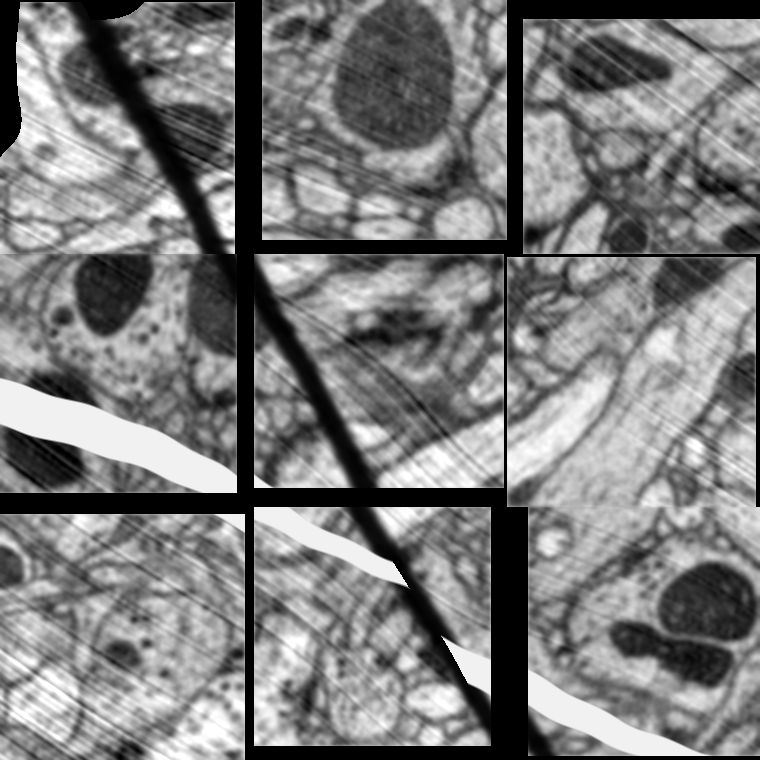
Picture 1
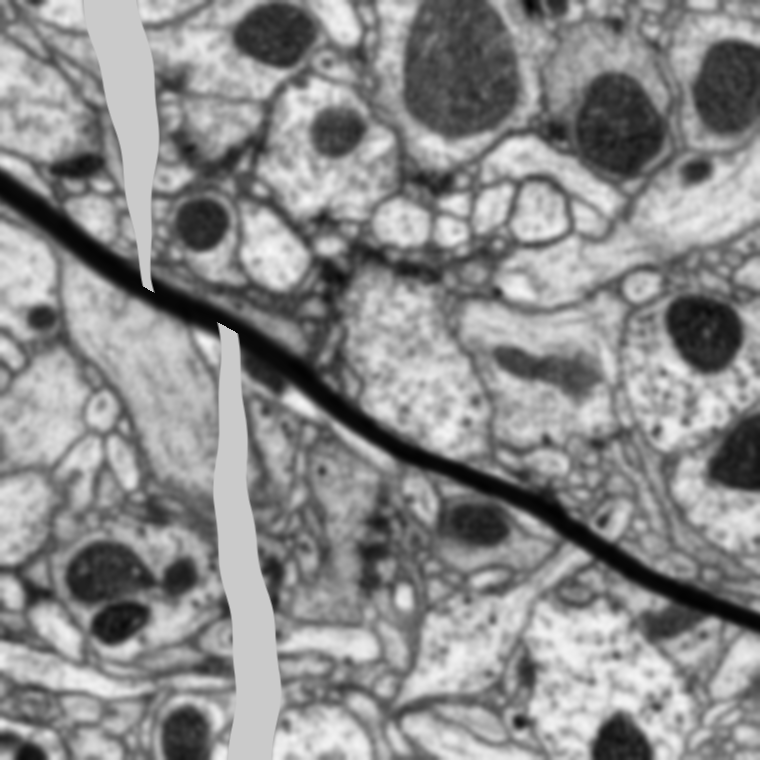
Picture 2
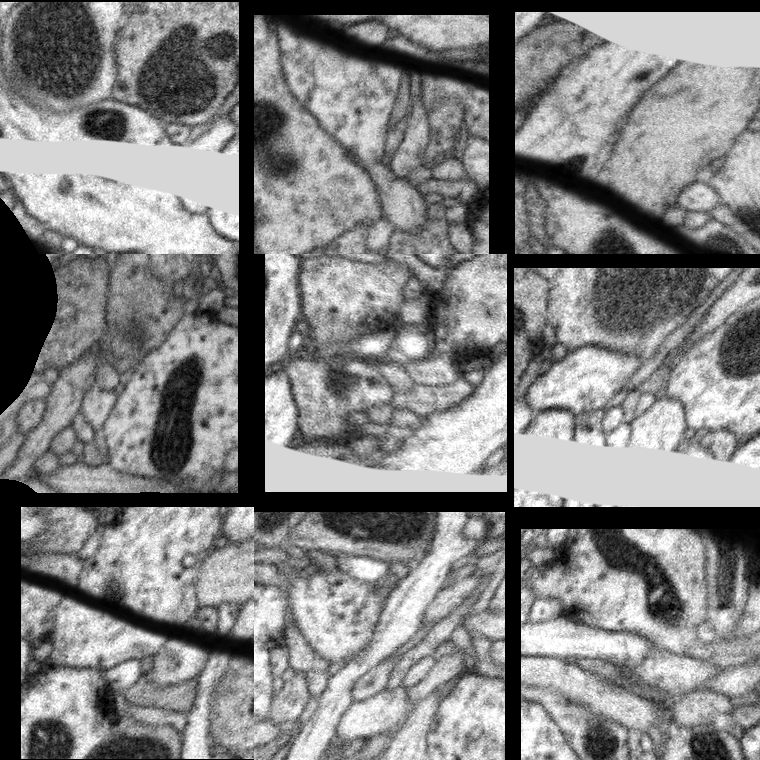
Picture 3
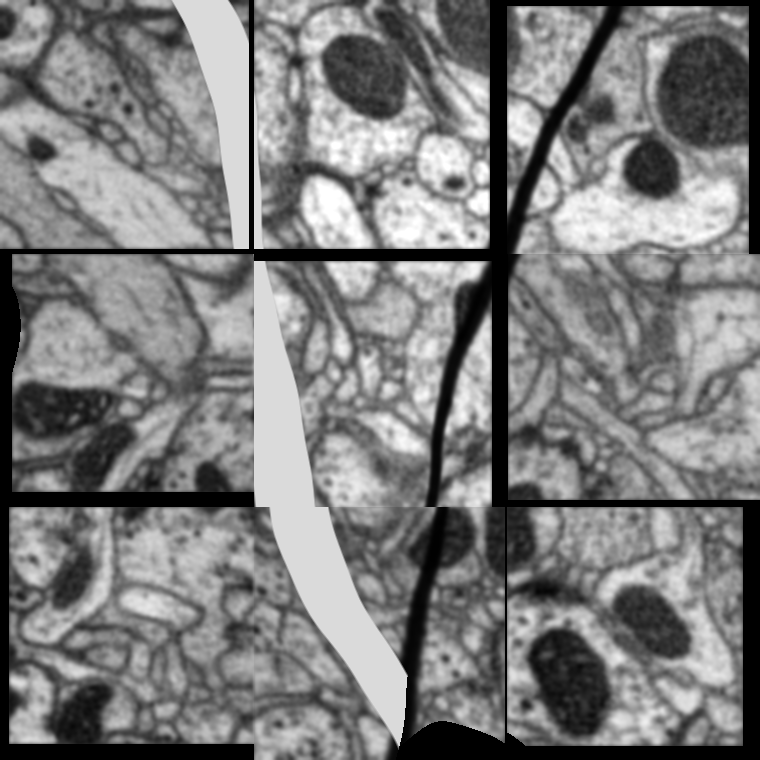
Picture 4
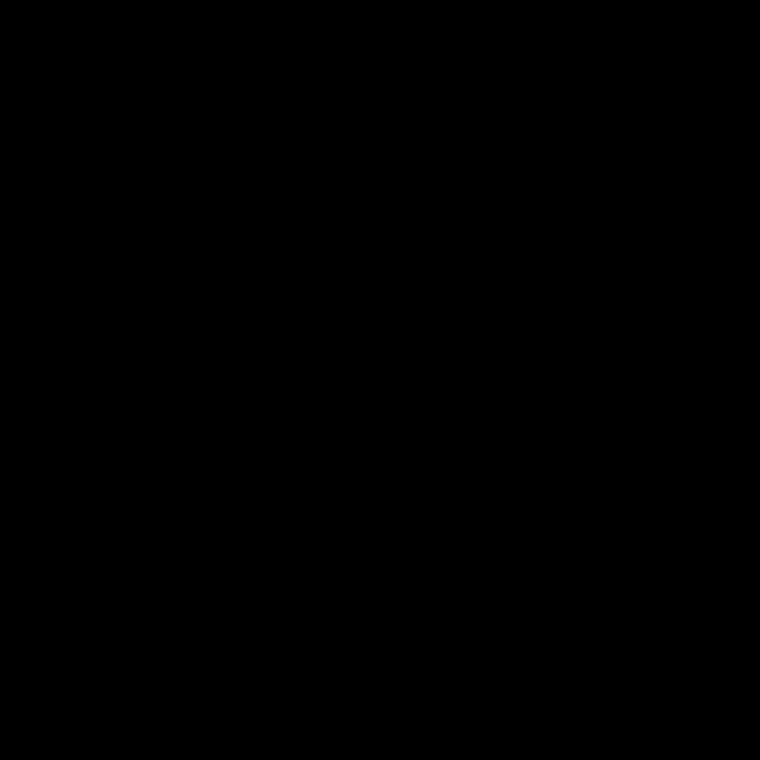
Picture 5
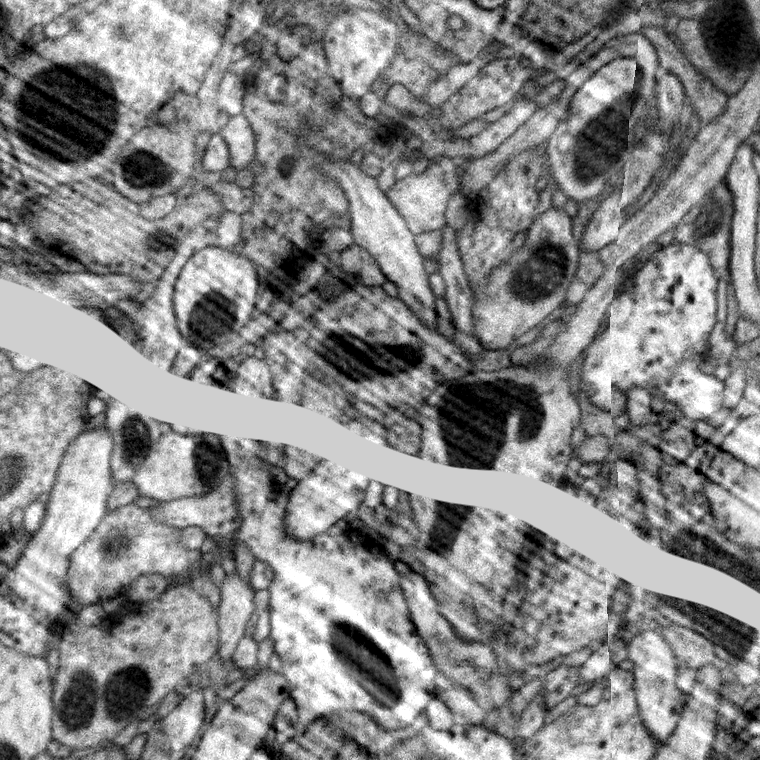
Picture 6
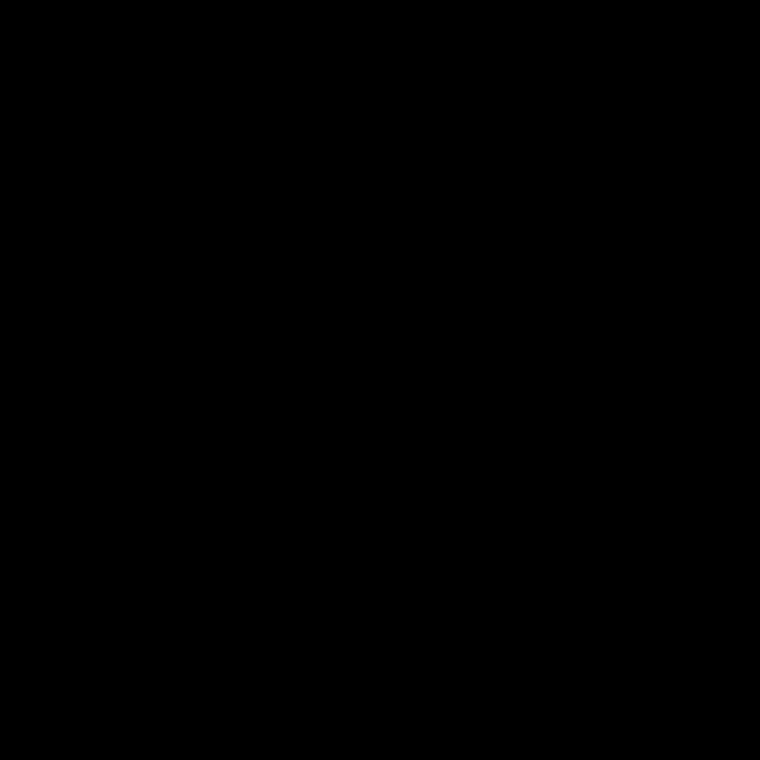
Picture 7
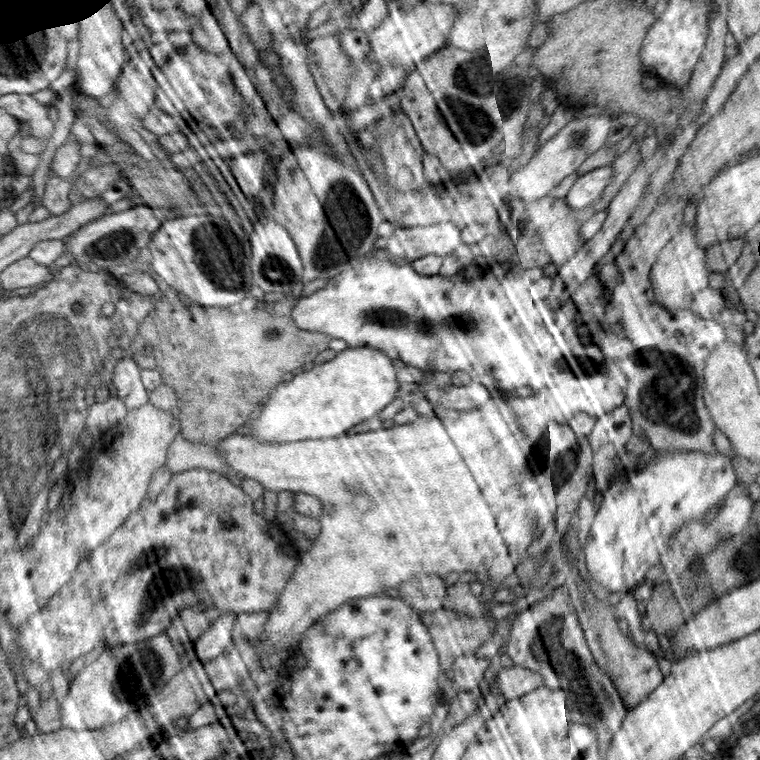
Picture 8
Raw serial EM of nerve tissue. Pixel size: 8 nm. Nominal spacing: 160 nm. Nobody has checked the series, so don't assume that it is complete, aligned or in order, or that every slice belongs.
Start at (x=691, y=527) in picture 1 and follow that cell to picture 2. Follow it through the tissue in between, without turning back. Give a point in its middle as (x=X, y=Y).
(x=120, y=456)

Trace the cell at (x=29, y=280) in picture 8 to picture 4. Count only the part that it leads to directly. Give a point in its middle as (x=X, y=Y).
(x=649, y=268)

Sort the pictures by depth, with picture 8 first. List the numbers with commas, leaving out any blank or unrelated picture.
8, 6, 4, 3, 2, 1

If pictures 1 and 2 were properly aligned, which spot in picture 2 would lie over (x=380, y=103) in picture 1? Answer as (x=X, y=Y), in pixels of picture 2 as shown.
(x=475, y=101)

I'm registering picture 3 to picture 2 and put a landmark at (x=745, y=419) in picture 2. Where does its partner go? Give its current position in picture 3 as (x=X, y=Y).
(x=288, y=114)

